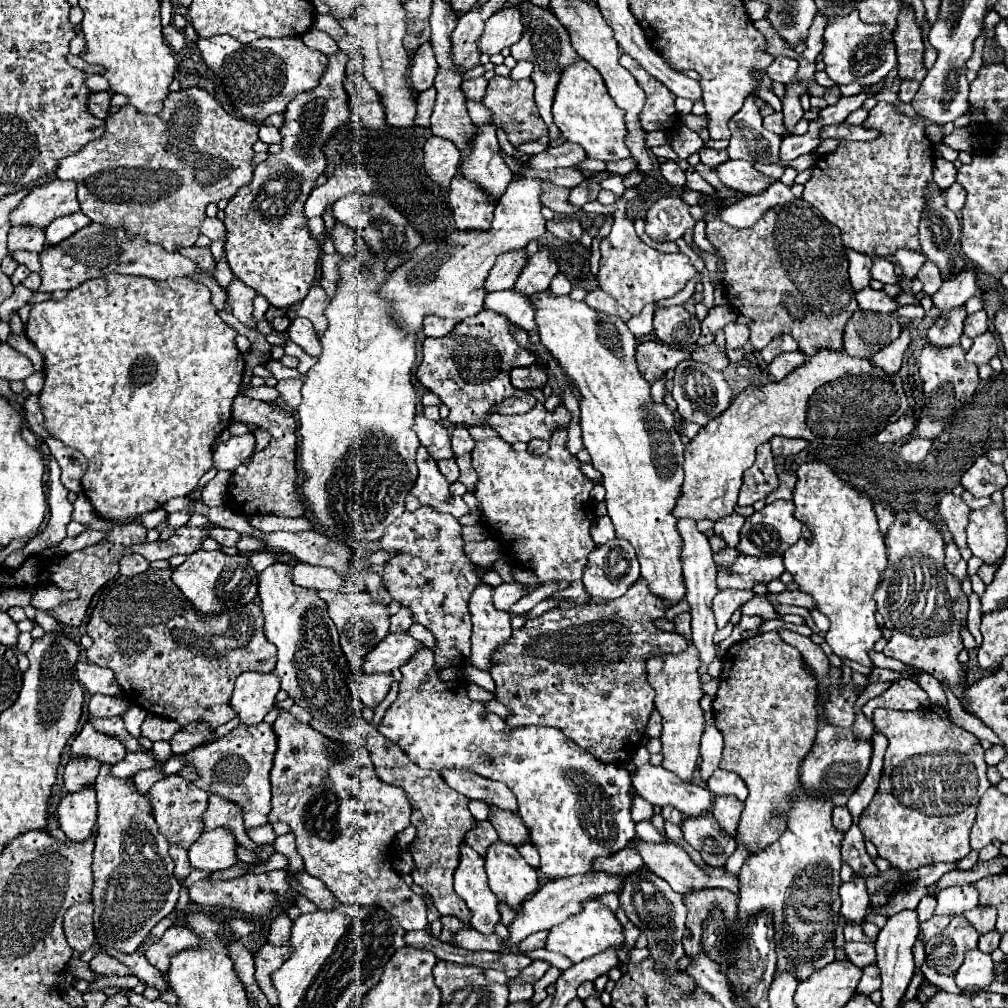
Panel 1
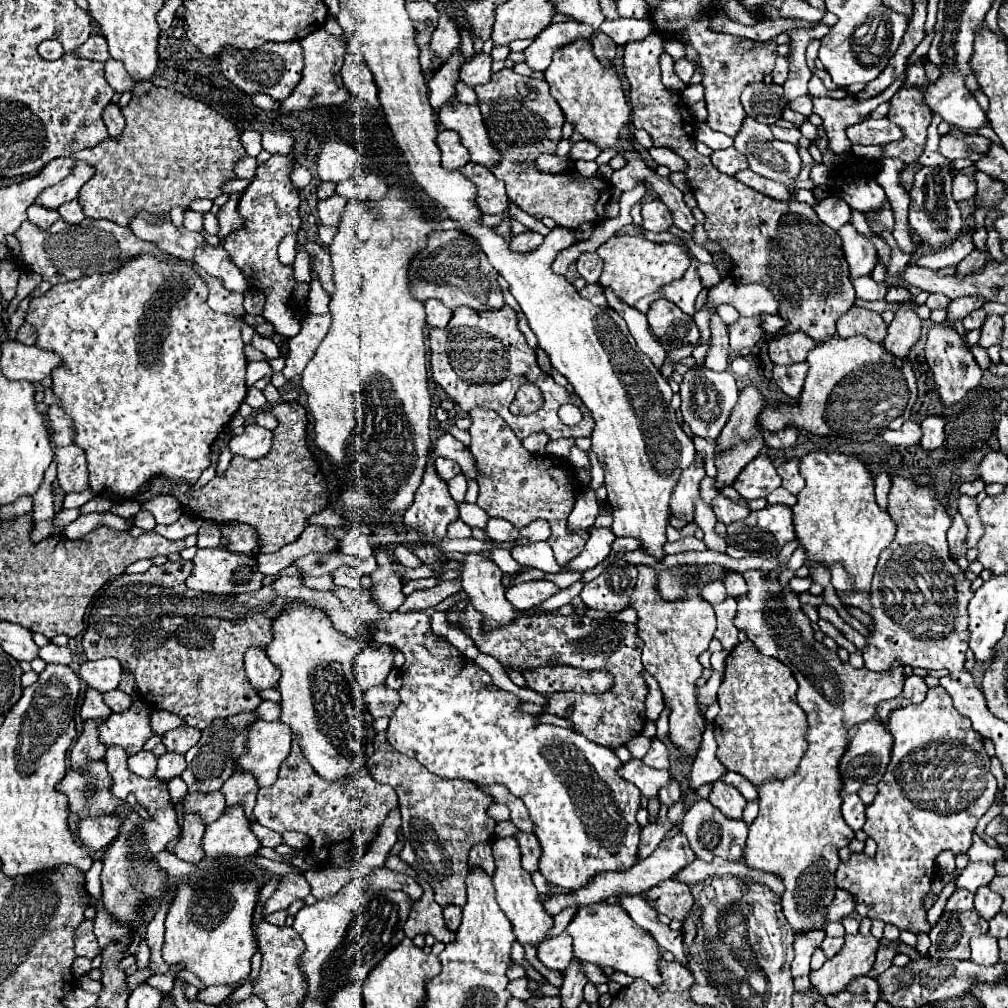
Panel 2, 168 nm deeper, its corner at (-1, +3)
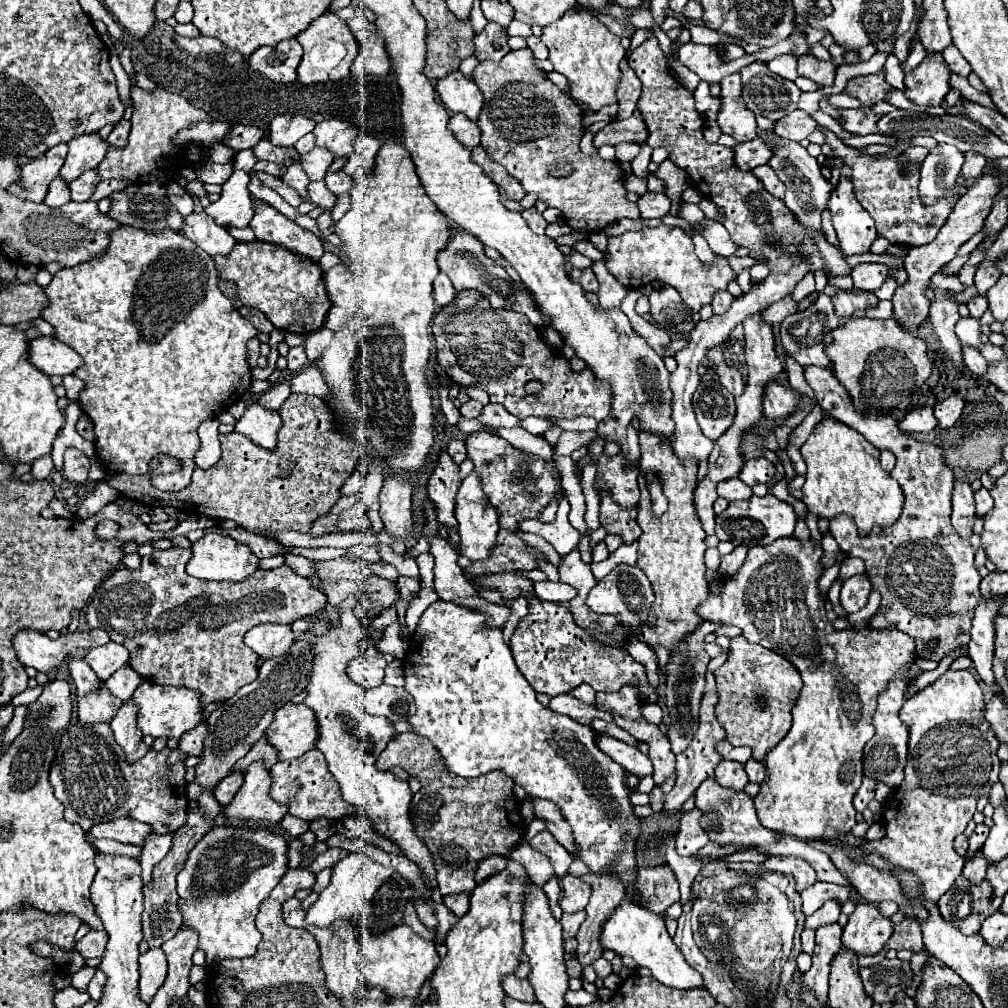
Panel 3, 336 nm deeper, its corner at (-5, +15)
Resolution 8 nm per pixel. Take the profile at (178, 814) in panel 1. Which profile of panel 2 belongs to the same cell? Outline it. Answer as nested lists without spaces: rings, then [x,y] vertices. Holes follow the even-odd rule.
[[[221,791],[209,793],[209,797],[201,797],[199,793],[193,793],[193,795],[187,795],[181,803],[185,805],[185,813],[191,813],[191,811],[199,813],[207,825],[219,819],[225,809],[225,797]]]

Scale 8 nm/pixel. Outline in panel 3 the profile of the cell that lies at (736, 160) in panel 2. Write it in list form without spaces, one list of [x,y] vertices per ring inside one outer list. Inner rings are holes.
[[[761,139],[735,143],[733,153],[735,153],[735,165],[743,171],[751,171],[753,167],[767,163],[767,159],[773,155],[771,149]]]

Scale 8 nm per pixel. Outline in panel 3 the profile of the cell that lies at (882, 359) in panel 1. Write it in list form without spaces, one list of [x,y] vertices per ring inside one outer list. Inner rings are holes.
[[[983,175],[983,177],[979,177],[975,183],[973,183],[973,187],[955,203],[955,209],[953,209],[953,213],[949,215],[949,219],[945,221],[945,225],[939,229],[939,233],[937,233],[937,237],[931,241],[931,243],[927,243],[927,245],[921,245],[921,247],[911,247],[909,249],[909,253],[907,253],[907,257],[905,257],[905,263],[903,263],[903,269],[907,271],[907,281],[903,283],[903,285],[899,285],[897,289],[895,289],[895,295],[893,295],[893,317],[903,325],[903,329],[907,329],[909,333],[915,333],[917,329],[919,329],[919,325],[927,319],[927,315],[929,315],[929,299],[925,297],[925,291],[929,289],[929,283],[931,283],[931,277],[933,277],[933,273],[937,273],[937,271],[941,271],[941,267],[945,265],[945,263],[949,263],[953,257],[955,257],[955,253],[957,253],[957,249],[959,249],[959,245],[961,243],[965,243],[967,239],[971,239],[975,233],[979,233],[981,231],[981,227],[983,227],[983,221],[985,221],[985,217],[987,217],[987,213],[991,211],[991,199],[997,195],[997,191],[999,191],[1001,187],[999,187],[999,181],[993,177],[993,175]]]

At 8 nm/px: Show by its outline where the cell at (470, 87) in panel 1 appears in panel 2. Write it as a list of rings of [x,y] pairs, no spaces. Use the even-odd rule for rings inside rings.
[[[475,53],[463,67],[461,67],[461,79],[469,85],[469,87],[475,87],[475,85],[483,85],[491,79],[491,55],[487,53]]]

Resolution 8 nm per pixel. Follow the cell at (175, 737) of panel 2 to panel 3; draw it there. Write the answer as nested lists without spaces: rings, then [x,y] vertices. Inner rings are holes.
[[[205,723],[199,725],[199,729],[191,729],[191,733],[183,733],[183,737],[179,737],[179,749],[185,755],[199,755],[203,749],[205,735],[207,735]]]

